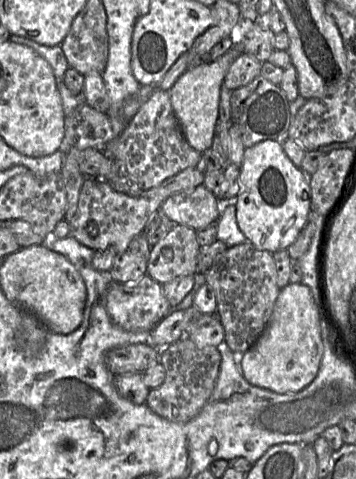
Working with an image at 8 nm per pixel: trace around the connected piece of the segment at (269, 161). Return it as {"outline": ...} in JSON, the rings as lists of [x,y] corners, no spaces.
{"outline":[[[265,140],[245,149],[235,206],[237,224],[246,242],[274,253],[287,249],[297,239],[309,220],[309,175],[292,163],[277,140]]]}

